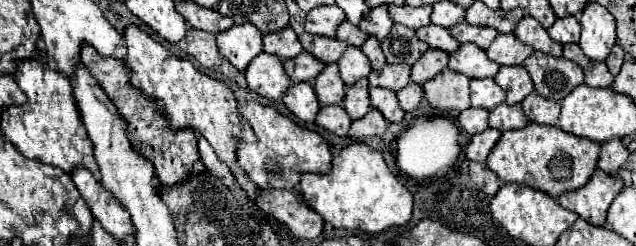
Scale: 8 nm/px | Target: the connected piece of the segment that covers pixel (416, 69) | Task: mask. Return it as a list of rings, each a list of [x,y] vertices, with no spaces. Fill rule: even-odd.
[[[428,50],[424,56],[420,56],[420,60],[416,60],[412,64],[412,82],[416,84],[424,84],[430,78],[434,78],[436,74],[440,74],[448,64],[448,54],[442,50]]]

